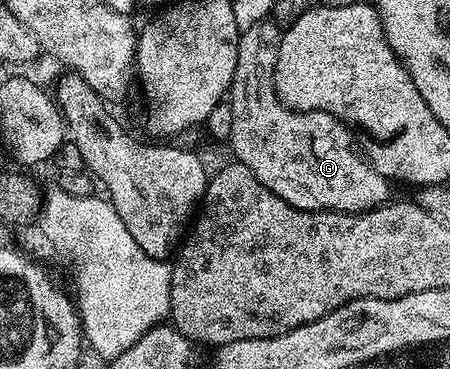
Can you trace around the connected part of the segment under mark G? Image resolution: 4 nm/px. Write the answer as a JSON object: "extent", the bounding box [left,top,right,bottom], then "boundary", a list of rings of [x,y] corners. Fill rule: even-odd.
{"extent":[228,20,392,214],"boundary":[[[274,20],[257,22],[252,24],[252,28],[239,33],[236,72],[228,95],[232,110],[228,146],[234,149],[233,157],[245,164],[260,184],[297,210],[337,210],[340,214],[365,214],[368,210],[385,206],[392,198],[391,179],[378,174],[374,165],[359,153],[351,127],[323,110],[294,110],[280,100],[274,83],[274,69],[282,35],[279,23]]]}

